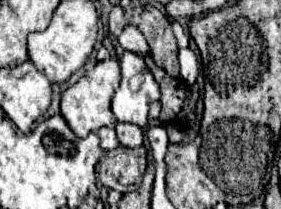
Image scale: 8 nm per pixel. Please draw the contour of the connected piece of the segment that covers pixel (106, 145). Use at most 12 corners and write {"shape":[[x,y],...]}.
{"shape":[[101,128],[101,148],[107,152],[119,146],[115,128]]}

